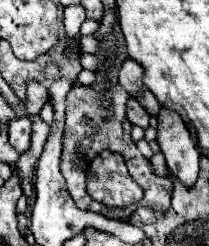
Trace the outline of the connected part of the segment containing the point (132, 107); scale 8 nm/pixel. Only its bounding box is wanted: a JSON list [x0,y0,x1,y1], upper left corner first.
[127,98,149,128]

